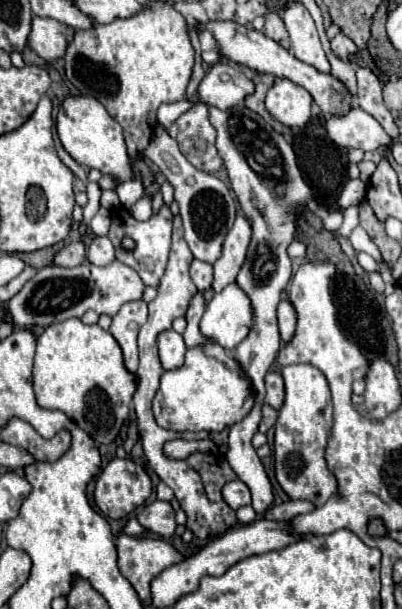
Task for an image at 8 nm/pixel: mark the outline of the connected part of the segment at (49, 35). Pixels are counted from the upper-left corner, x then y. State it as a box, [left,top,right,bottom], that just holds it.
[27,17,73,61]

